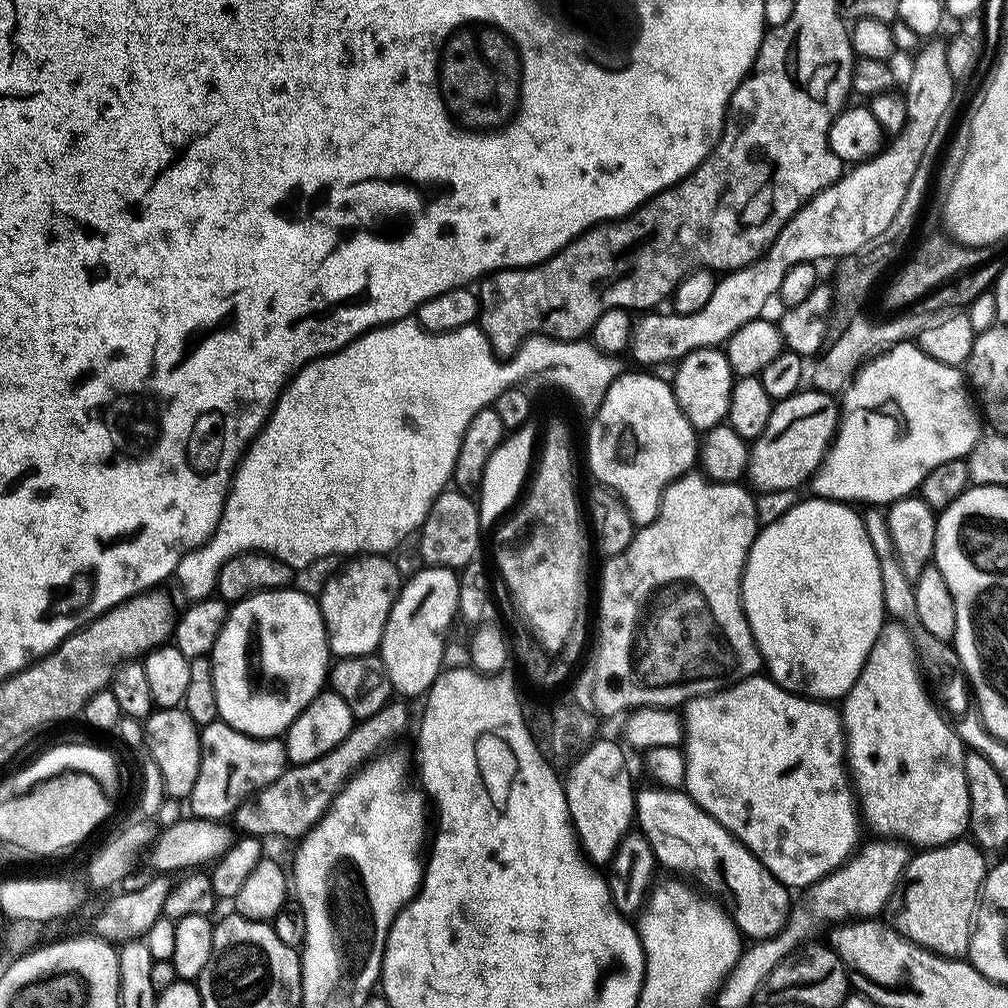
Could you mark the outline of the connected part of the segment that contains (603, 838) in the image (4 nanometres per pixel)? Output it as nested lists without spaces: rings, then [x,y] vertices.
[[[594,739],[589,748],[572,762],[566,772],[568,780],[566,776],[563,781],[572,830],[583,855],[588,855],[596,864],[607,865],[613,859],[633,827],[636,815],[637,789],[632,788],[632,772],[624,757],[625,749],[617,744],[612,740]]]

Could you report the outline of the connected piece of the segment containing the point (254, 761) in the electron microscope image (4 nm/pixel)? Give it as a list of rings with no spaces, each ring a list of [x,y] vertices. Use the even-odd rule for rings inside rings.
[[[219,718],[213,724],[203,725],[199,733],[200,765],[190,797],[193,817],[219,822],[226,818],[223,816],[231,817],[243,800],[277,780],[289,767],[283,739],[247,736]]]

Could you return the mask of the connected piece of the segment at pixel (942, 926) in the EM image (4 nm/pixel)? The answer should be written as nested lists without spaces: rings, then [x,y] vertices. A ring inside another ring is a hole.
[[[968,838],[917,852],[920,853],[909,859],[904,870],[900,913],[894,919],[894,927],[906,939],[940,956],[967,957],[968,941],[972,938],[974,917],[986,875],[985,853]]]

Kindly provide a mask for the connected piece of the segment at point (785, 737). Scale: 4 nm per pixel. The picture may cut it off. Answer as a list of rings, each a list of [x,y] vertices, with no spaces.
[[[757,674],[751,676],[748,680],[740,680],[737,684],[731,684],[730,687],[724,688],[720,692],[713,692],[710,696],[700,696],[696,700],[689,700],[686,707],[682,712],[682,723],[686,731],[686,744],[688,740],[688,748],[686,747],[686,778],[684,779],[684,788],[696,805],[702,810],[706,810],[706,814],[710,814],[715,818],[719,824],[721,824],[731,836],[735,836],[740,843],[745,844],[749,850],[756,855],[758,862],[762,862],[762,866],[766,866],[766,870],[770,870],[770,874],[774,874],[774,878],[778,878],[783,882],[784,887],[789,890],[795,890],[795,888],[804,888],[804,890],[811,889],[812,885],[821,880],[823,876],[829,876],[832,872],[839,872],[841,868],[845,867],[850,860],[852,860],[854,853],[857,851],[860,840],[860,820],[862,824],[862,812],[858,807],[858,796],[854,791],[854,780],[850,775],[850,765],[848,759],[848,742],[846,739],[846,733],[844,731],[844,721],[841,713],[836,712],[831,703],[823,700],[813,700],[807,696],[797,696],[795,692],[788,692],[782,685],[777,684],[775,680],[769,678],[764,674]]]

